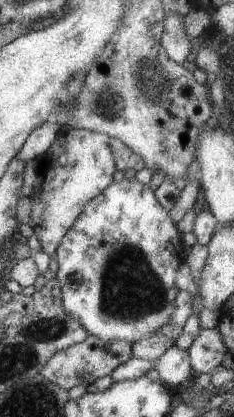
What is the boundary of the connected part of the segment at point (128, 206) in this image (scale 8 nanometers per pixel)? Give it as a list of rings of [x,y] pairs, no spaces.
[[[135,178],[123,179],[122,181],[115,181],[110,183],[109,187],[106,187],[100,195],[96,195],[94,199],[90,199],[82,213],[76,217],[74,225],[68,229],[66,235],[62,239],[54,257],[57,258],[58,264],[60,265],[57,273],[57,279],[59,283],[63,285],[62,288],[62,305],[66,309],[66,313],[70,313],[72,317],[76,317],[82,327],[90,333],[90,336],[100,337],[104,341],[108,339],[118,339],[119,341],[128,341],[128,343],[137,343],[142,339],[153,337],[154,333],[166,325],[170,321],[170,315],[174,311],[174,299],[178,296],[179,289],[177,283],[181,280],[178,274],[178,266],[185,260],[186,246],[182,241],[181,234],[177,229],[177,225],[172,223],[172,219],[169,217],[169,212],[158,203],[158,199],[154,194],[154,191],[150,189],[149,185],[143,185]]]

